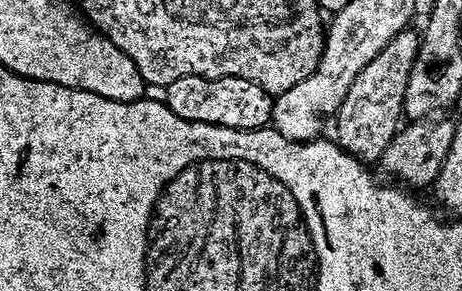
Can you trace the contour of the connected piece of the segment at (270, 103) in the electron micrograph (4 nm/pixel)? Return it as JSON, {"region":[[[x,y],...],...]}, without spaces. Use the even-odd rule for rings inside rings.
{"region":[[[181,77],[165,86],[164,104],[180,119],[199,121],[209,125],[223,125],[229,129],[261,129],[271,124],[274,115],[274,97],[256,83],[239,77]]]}

